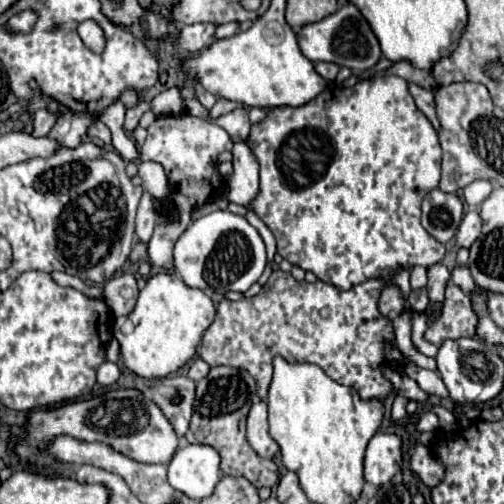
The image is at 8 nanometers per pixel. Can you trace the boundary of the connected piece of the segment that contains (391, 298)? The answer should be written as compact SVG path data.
M387 284L387 288L381 292L381 296L379 296L379 312L389 320L395 320L403 312L401 292L399 292L399 288L395 284Z

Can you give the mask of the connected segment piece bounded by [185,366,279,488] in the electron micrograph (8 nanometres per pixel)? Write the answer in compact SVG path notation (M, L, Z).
M213 366L211 372L201 382L197 382L193 418L185 434L185 440L189 444L207 444L215 448L221 454L221 472L225 476L243 476L255 488L271 488L279 482L279 470L275 462L257 456L245 438L245 418L255 394L255 380L249 372L233 366Z

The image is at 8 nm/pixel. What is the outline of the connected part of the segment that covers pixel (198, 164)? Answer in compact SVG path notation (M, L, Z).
M191 114L159 116L147 128L147 140L141 146L141 160L153 160L163 164L171 186L165 224L155 226L155 232L149 240L149 260L153 266L159 266L163 270L173 268L173 246L189 226L191 212L201 208L211 198L221 196L225 192L225 186L223 186L225 182L217 170L217 154L231 148L233 148L233 142L229 140L223 128L203 118L195 118Z

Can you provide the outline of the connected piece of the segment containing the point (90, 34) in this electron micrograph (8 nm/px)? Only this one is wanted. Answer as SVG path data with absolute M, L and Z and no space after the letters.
M87 20L79 26L79 36L87 44L87 48L91 48L93 52L103 52L105 38L103 38L101 28L97 24L93 24L93 20Z

